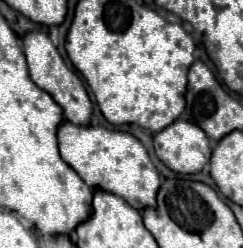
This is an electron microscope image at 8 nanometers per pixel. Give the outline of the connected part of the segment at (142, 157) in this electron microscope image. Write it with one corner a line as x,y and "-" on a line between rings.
63,122
59,126
59,150
61,158
89,188
115,194
139,212
145,208
157,208
157,192
161,186
159,172
143,144
133,134
107,130
103,126
75,126
71,122

